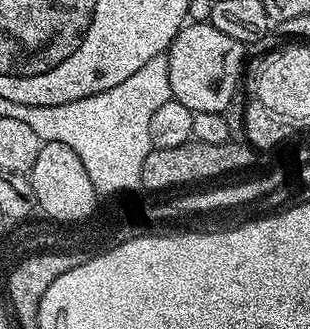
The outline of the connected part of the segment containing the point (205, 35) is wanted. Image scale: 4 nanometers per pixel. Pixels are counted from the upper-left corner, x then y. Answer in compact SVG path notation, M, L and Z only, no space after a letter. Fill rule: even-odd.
M209 21L192 22L183 25L165 53L170 93L173 101L194 112L222 112L233 94L240 90L238 81L242 78L244 46L232 40L232 36L224 36L224 32L210 25Z

